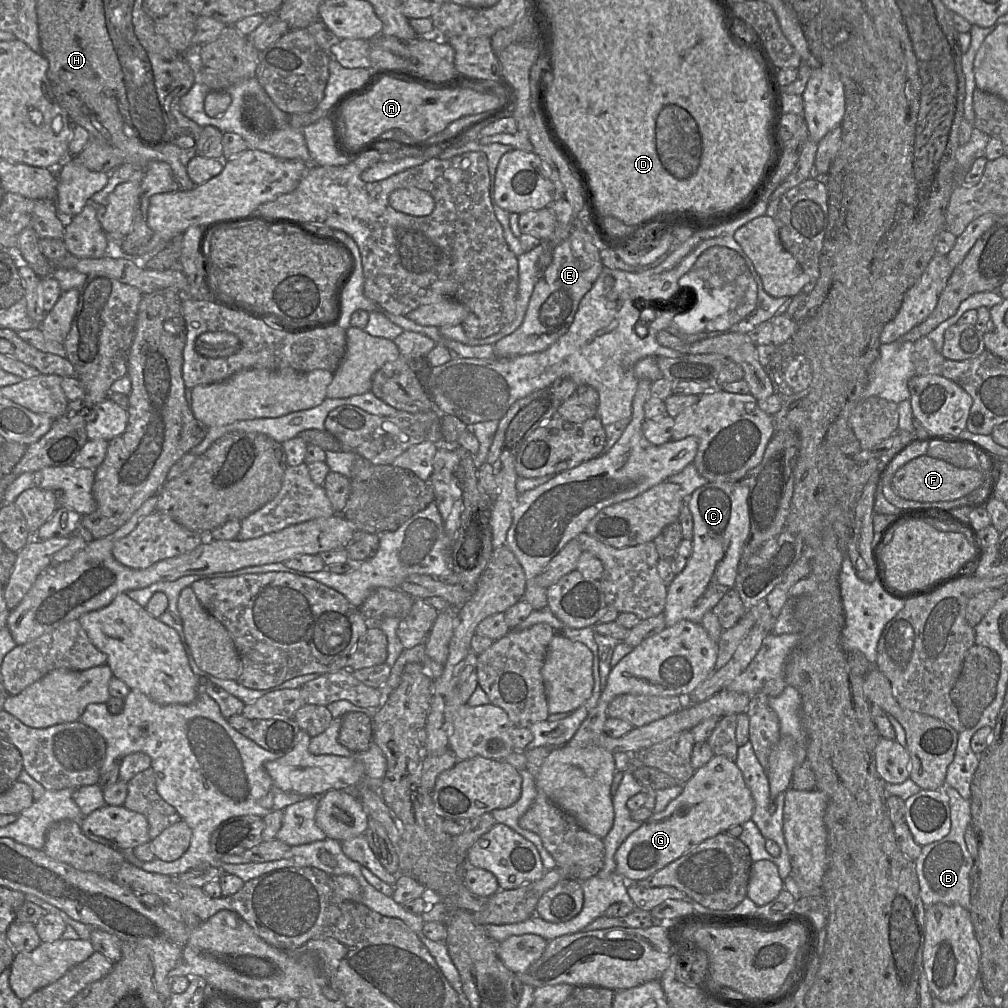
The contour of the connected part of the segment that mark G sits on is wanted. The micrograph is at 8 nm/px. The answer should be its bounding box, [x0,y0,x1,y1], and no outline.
[615,755,755,881]

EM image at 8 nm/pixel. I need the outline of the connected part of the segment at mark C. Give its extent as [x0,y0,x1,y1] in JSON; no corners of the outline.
[664,482,750,627]

